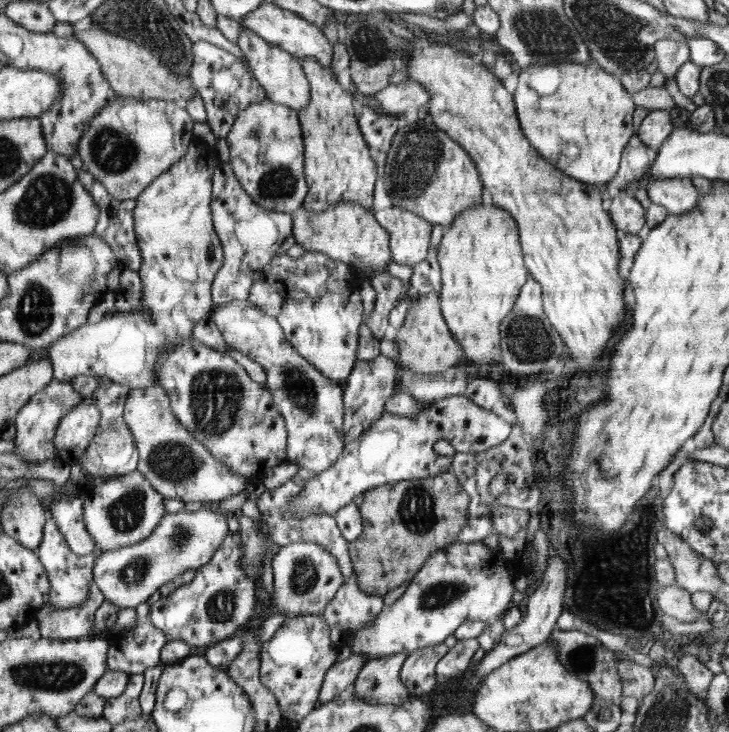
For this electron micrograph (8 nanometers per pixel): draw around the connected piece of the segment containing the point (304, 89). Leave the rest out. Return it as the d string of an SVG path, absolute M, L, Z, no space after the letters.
M243 25L240 28L238 38L236 38L236 44L249 61L249 67L254 74L254 78L267 93L267 100L284 104L297 112L304 110L310 104L309 79L305 76L304 65L296 56L292 56L290 52L270 44L269 41L264 40Z

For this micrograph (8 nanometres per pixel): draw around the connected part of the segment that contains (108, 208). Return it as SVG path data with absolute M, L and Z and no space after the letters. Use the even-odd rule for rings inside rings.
M84 168L78 169L78 180L82 181L82 184L86 184L85 187L95 198L99 208L101 208L101 217L94 234L102 237L114 249L114 255L121 262L123 269L138 271L143 266L143 257L140 252L141 248L139 248L139 243L137 242L138 237L135 229L134 210L137 205L137 200L130 200L127 203L115 200L105 185L100 183L90 171L86 171Z

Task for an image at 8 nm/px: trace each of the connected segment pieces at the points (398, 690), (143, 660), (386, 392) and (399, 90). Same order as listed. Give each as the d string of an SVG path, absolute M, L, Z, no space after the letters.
M396 652L366 662L357 675L354 697L368 705L401 706L408 703L412 695L400 676L408 656L408 652Z
M147 602L139 604L135 608L135 615L137 616L136 623L133 627L128 628L128 631L122 630L107 637L110 644L108 669L124 671L129 675L140 674L143 676L144 670L163 664L160 652L168 638L164 631L152 625L152 621L148 617L150 616L150 605Z
M378 355L372 360L357 359L357 364L344 381L344 423L342 423L342 440L356 441L368 427L380 419L385 411L388 398L398 389L400 366L386 355Z
M407 79L399 84L391 84L375 95L383 112L390 115L397 115L402 118L408 108L420 108L430 101L430 94L426 88L416 82Z

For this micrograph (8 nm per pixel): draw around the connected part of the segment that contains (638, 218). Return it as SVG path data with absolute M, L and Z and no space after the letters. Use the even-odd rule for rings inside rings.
M620 191L620 195L612 201L610 213L613 216L613 226L622 234L642 235L646 225L646 207L628 195L626 191Z

